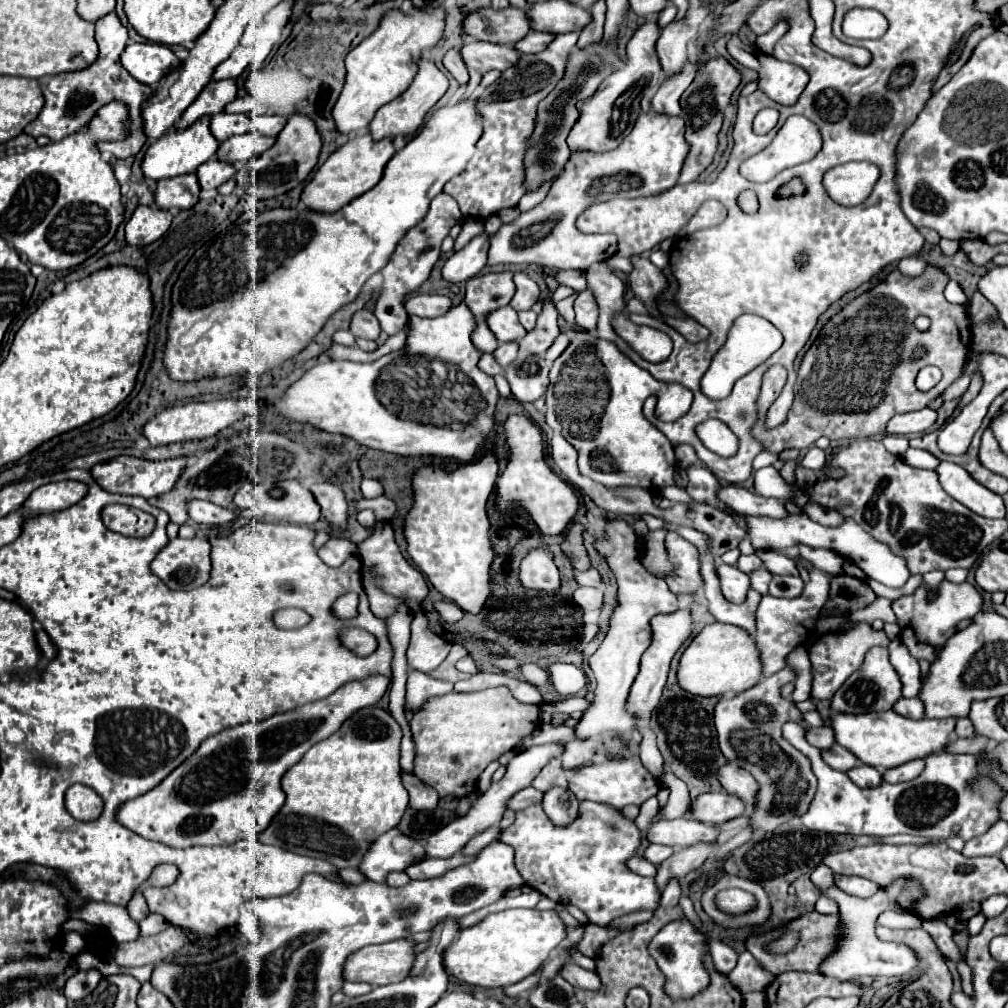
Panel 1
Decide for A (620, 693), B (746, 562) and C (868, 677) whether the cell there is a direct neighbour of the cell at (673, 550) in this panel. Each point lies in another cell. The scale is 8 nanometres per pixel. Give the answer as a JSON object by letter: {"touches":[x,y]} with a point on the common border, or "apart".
{"A":{"touches":[669,588]},"B":"apart","C":"apart"}

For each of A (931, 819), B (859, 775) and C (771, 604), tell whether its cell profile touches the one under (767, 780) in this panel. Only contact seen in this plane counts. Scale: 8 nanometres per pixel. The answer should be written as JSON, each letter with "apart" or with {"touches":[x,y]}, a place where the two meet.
{"A":{"touches":[802,754]},"B":"apart","C":{"touches":[774,673]}}

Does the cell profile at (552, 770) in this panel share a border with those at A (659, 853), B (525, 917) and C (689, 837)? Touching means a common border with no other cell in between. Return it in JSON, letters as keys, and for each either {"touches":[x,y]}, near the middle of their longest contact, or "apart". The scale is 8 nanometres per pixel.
{"A":"apart","B":"apart","C":"apart"}

